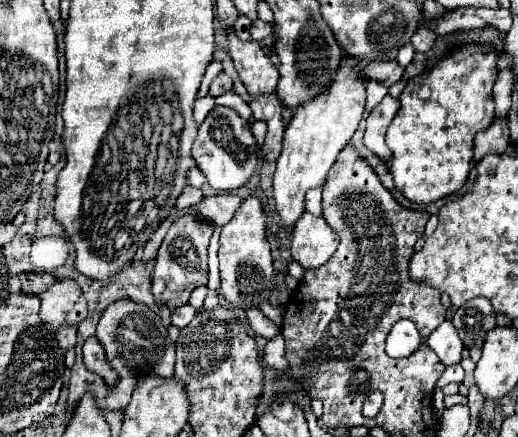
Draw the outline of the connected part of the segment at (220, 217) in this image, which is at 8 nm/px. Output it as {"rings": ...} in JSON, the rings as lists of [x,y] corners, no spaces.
{"rings":[[[226,193],[226,195],[214,195],[214,197],[204,197],[196,209],[200,211],[202,219],[218,223],[218,225],[226,225],[234,213],[238,211],[238,207],[242,205],[242,199],[238,195]]]}

